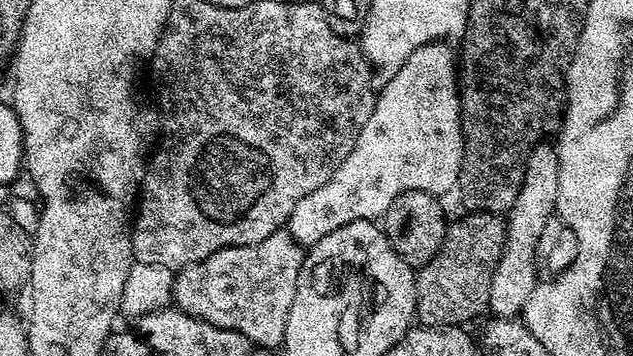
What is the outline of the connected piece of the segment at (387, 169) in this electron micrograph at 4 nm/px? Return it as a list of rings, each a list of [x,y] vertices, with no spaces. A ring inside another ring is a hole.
[[[445,41],[436,43],[428,43],[419,49],[415,49],[411,53],[411,57],[407,57],[407,61],[399,69],[399,73],[395,73],[395,77],[384,80],[382,89],[373,100],[373,108],[367,117],[367,121],[363,125],[363,129],[359,133],[359,137],[355,141],[355,145],[351,149],[351,153],[347,153],[347,157],[343,161],[343,165],[339,165],[339,169],[335,169],[335,173],[325,182],[322,187],[315,189],[315,193],[307,193],[307,197],[303,197],[303,201],[299,201],[299,205],[295,205],[295,209],[289,214],[289,222],[287,230],[292,235],[294,241],[302,245],[312,245],[317,243],[323,237],[327,237],[327,233],[331,233],[335,229],[339,229],[343,225],[347,225],[351,221],[359,219],[380,220],[384,216],[385,211],[391,205],[391,201],[395,201],[395,197],[399,197],[408,191],[426,191],[432,195],[444,196],[444,191],[449,191],[458,186],[461,177],[461,162],[463,161],[463,153],[465,152],[465,138],[461,132],[461,96],[459,94],[459,59],[449,48],[450,44]]]

